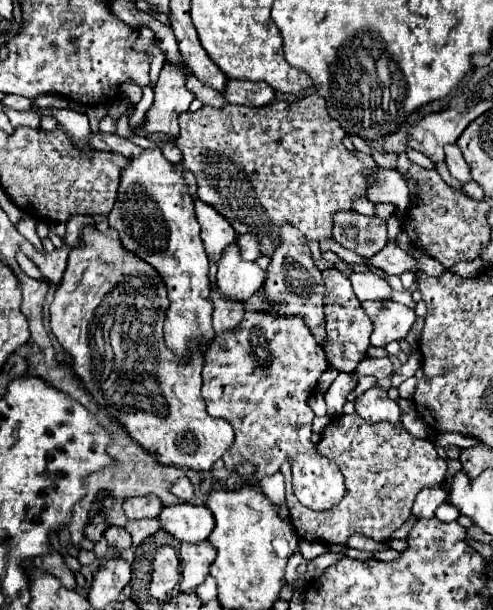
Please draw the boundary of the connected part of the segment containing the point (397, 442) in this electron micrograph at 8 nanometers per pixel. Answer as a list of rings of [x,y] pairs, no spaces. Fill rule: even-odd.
[[[358,414],[332,418],[316,448],[322,456],[336,462],[344,476],[346,494],[336,508],[314,512],[302,506],[292,494],[290,464],[280,468],[286,480],[286,506],[292,526],[302,540],[310,542],[346,544],[356,534],[384,542],[410,518],[416,494],[424,488],[436,488],[446,480],[446,462],[436,454],[432,442],[408,434],[404,428],[390,428],[390,424],[368,424]]]

